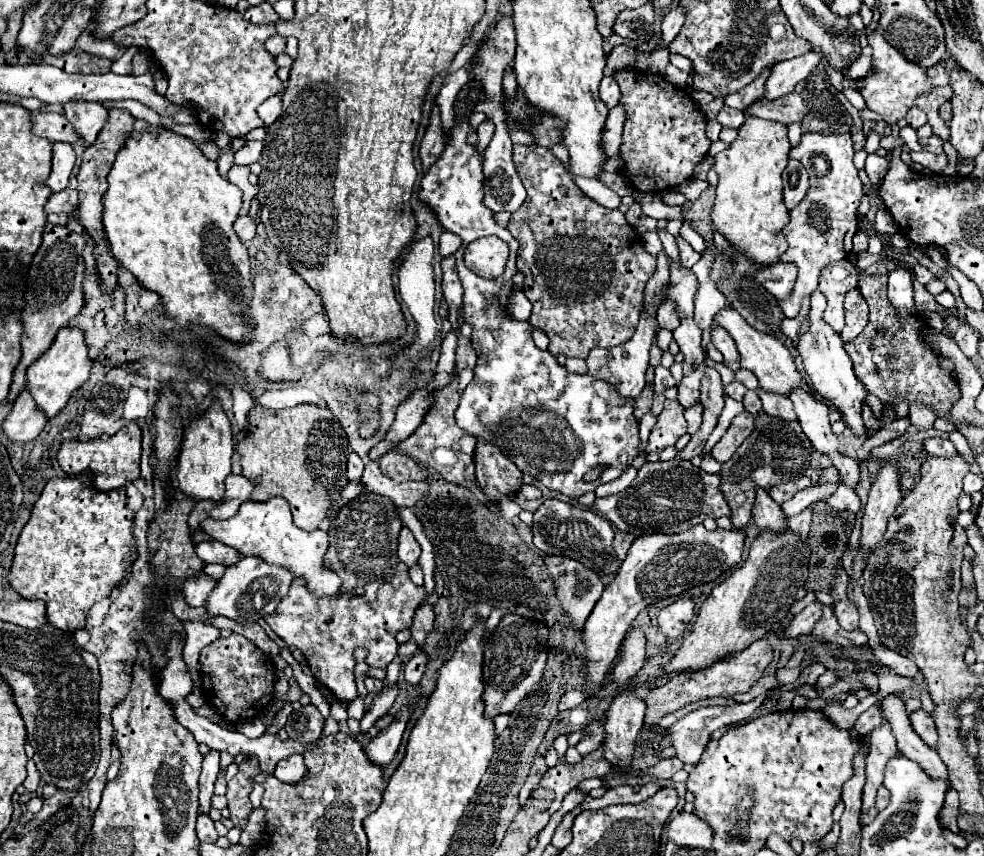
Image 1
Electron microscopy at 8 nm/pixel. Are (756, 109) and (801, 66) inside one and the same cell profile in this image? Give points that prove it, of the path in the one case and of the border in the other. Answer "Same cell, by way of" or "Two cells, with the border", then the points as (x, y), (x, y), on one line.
Two cells, with the border (764, 97), (767, 98), (767, 100), (776, 100), (781, 96), (789, 95), (791, 94), (791, 92), (795, 91)

